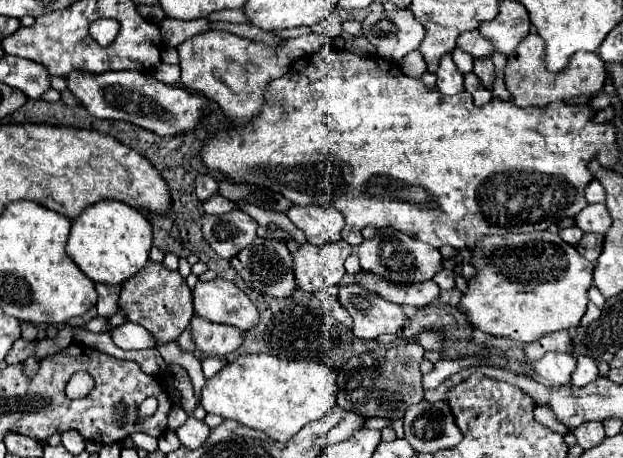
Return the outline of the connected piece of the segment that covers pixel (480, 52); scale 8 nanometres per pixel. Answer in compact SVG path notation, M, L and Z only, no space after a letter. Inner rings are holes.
M467 31L467 33L461 33L457 37L457 47L463 49L465 53L469 53L471 57L485 57L485 55L491 55L493 53L493 45L483 39L477 31Z

